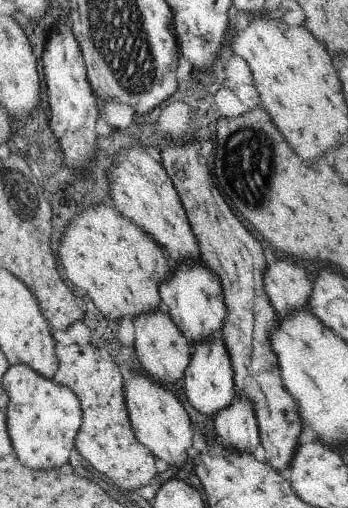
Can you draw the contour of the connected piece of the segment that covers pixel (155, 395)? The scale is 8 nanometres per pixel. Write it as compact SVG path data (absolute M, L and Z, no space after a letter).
M134 373L131 378L124 380L122 386L124 406L132 433L139 444L146 446L153 456L164 460L168 466L180 468L188 458L185 450L191 446L192 431L189 429L189 416L181 403L169 390L165 390L157 381Z

